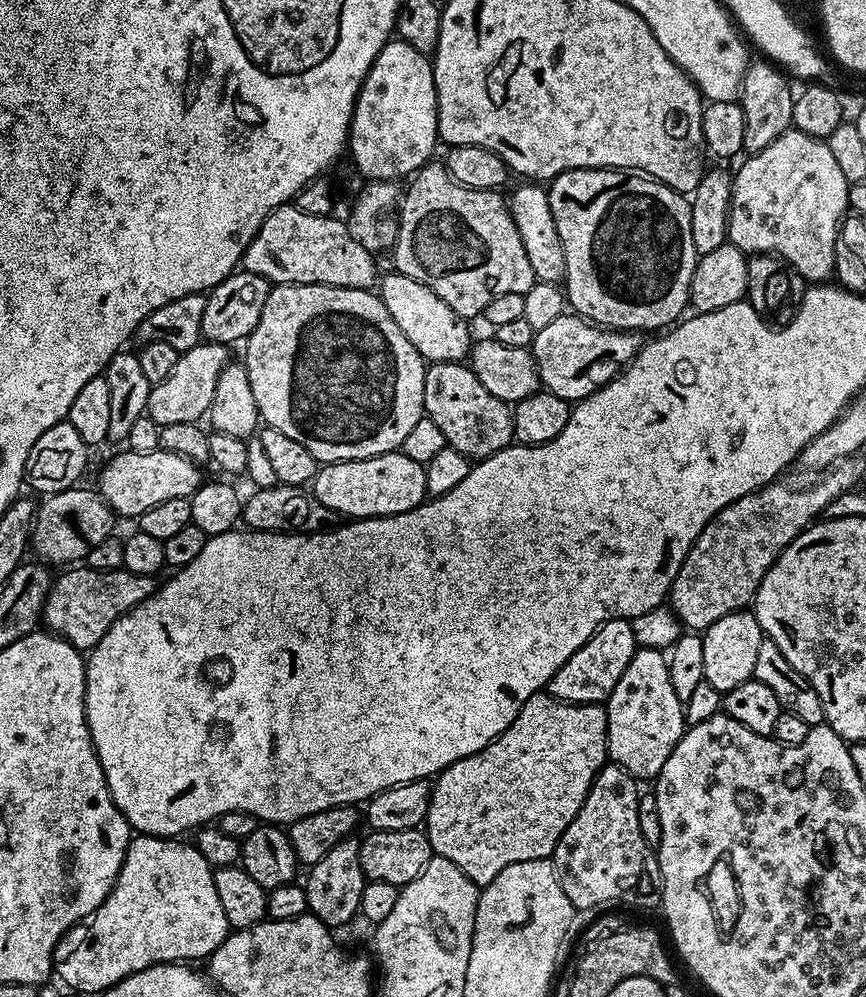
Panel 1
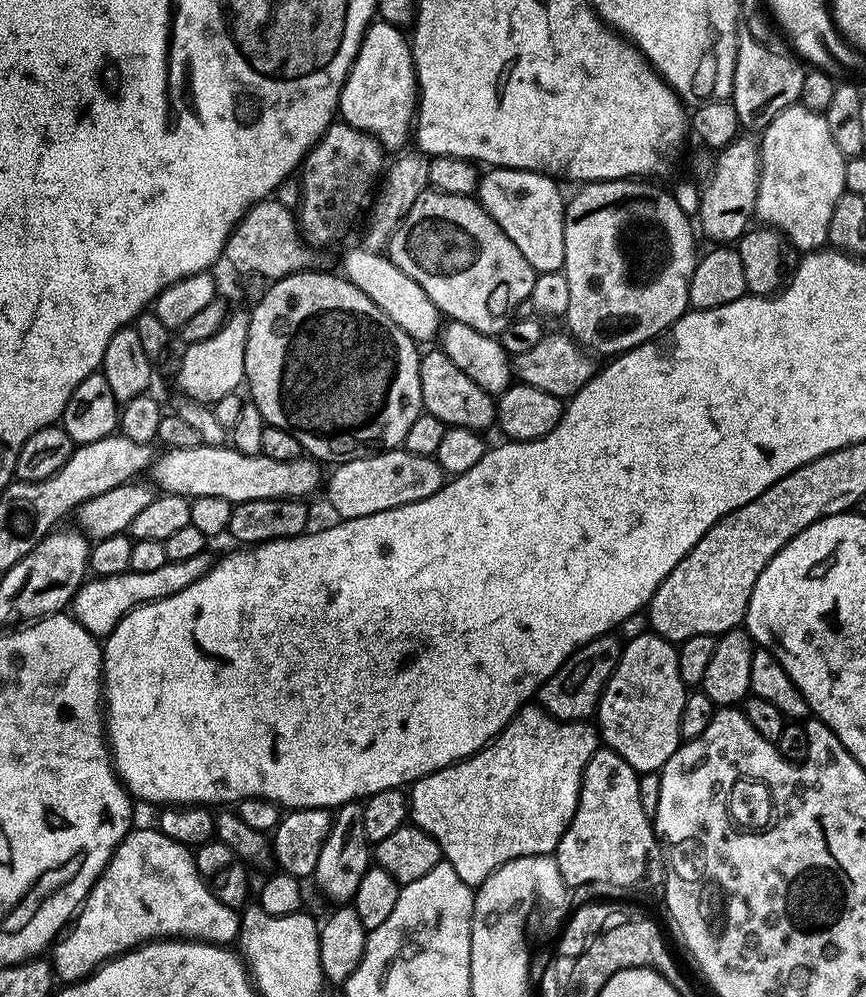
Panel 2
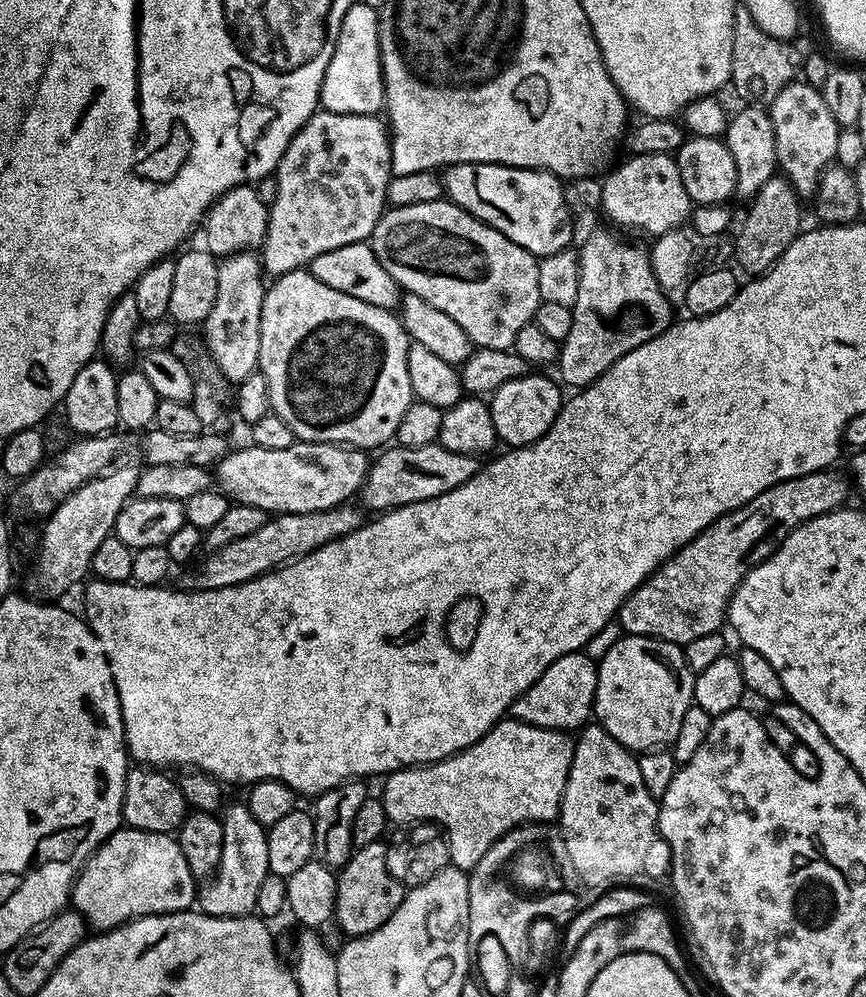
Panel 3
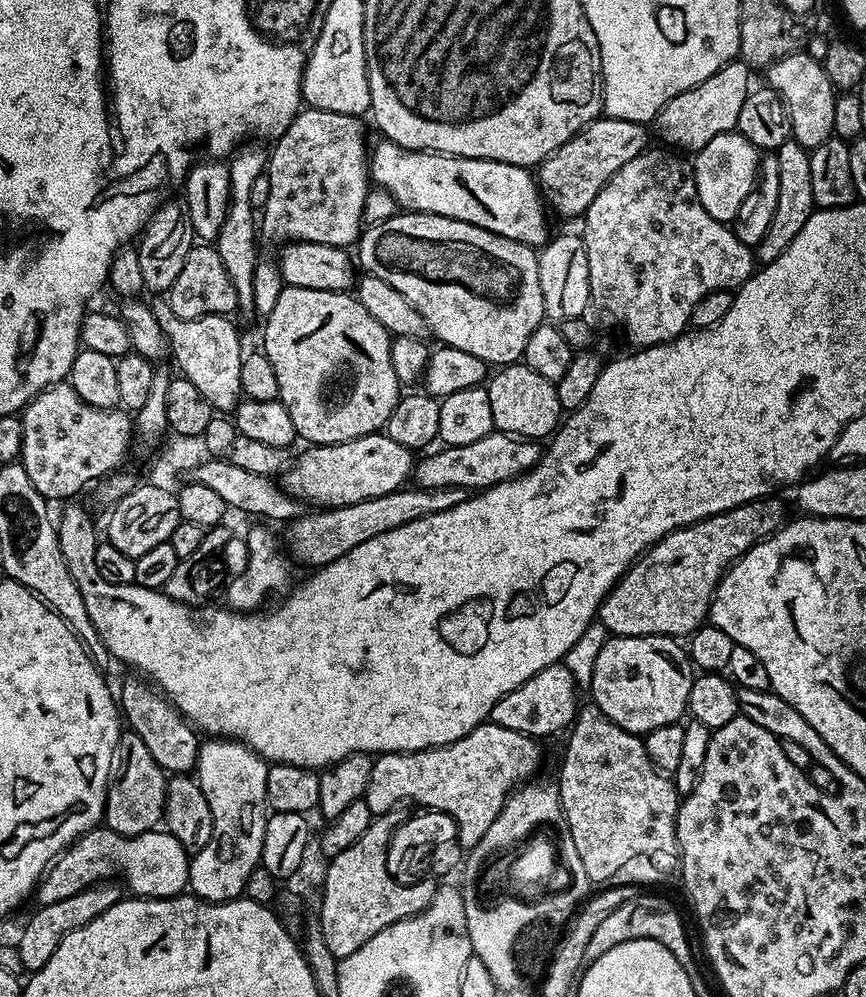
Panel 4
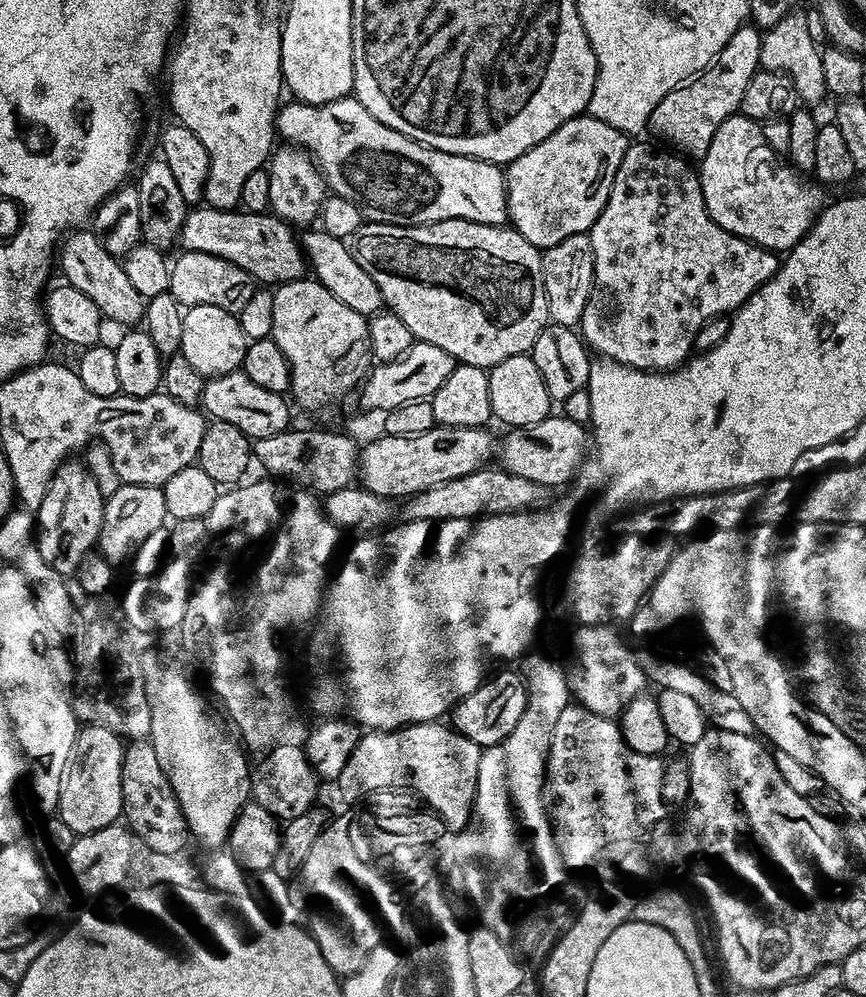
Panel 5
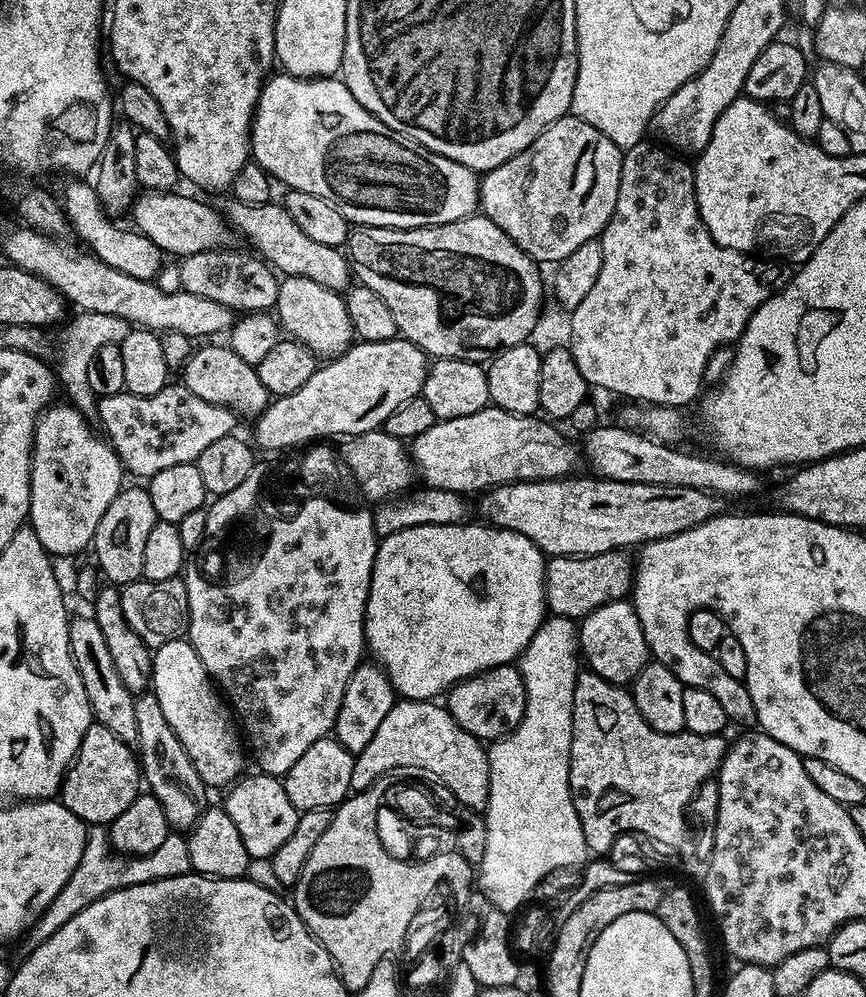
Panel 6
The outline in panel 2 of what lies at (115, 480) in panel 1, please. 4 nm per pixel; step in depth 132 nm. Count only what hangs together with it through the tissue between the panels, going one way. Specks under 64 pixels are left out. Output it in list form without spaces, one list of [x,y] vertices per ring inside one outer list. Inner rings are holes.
[[[202,443],[189,448],[169,448],[161,453],[152,461],[150,480],[161,493],[169,496],[221,496],[231,504],[241,504],[258,498],[308,498],[322,484],[321,465],[311,458],[283,464],[263,454],[251,456],[231,446]]]

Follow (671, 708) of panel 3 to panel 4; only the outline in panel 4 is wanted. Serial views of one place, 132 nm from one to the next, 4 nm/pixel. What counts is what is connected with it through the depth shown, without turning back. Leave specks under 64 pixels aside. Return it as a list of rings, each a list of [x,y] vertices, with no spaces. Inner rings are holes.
[[[612,636],[602,646],[594,663],[593,680],[590,687],[595,707],[606,714],[622,730],[643,734],[658,730],[658,726],[670,726],[688,712],[690,686],[694,679],[694,665],[685,649],[680,648],[670,636]]]

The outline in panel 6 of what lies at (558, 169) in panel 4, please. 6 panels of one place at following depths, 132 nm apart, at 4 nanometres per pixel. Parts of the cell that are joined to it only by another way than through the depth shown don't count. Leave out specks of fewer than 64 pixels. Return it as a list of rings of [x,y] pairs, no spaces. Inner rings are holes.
[[[569,114],[554,121],[532,143],[530,151],[520,152],[514,158],[502,162],[502,166],[483,173],[479,211],[488,216],[490,222],[506,233],[527,256],[545,265],[555,265],[574,254],[582,242],[597,239],[610,222],[614,214],[614,202],[618,202],[621,159],[622,149],[610,142],[602,130]]]

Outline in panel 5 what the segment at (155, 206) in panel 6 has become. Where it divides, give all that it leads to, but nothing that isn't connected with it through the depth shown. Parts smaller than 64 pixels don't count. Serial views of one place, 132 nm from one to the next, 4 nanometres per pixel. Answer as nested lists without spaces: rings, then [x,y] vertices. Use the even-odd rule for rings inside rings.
[[[196,206],[188,213],[186,222],[180,231],[178,244],[186,252],[205,252],[206,254],[214,254],[218,258],[226,258],[226,262],[234,262],[234,266],[242,266],[242,270],[246,270],[246,274],[250,274],[261,285],[276,286],[289,284],[292,280],[303,280],[309,271],[301,241],[292,232],[295,231],[285,224],[279,216],[268,212],[246,212]]]

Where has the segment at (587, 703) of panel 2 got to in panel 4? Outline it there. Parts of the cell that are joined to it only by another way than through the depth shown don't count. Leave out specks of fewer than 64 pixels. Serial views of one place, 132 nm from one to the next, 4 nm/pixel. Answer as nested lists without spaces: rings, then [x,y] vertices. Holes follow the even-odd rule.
[[[564,662],[551,664],[546,666],[546,670],[534,674],[534,678],[530,678],[522,686],[503,696],[493,706],[490,720],[493,724],[506,726],[506,730],[518,730],[533,738],[552,736],[560,731],[563,733],[576,718],[578,711],[576,694],[578,687],[566,664]]]

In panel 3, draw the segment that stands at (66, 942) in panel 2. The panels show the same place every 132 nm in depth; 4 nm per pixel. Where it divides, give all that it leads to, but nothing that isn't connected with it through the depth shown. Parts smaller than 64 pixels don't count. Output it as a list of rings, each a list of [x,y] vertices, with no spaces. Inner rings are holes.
[[[121,826],[109,836],[85,862],[72,885],[70,904],[87,922],[89,929],[97,933],[109,932],[139,916],[157,916],[171,912],[189,911],[198,900],[198,881],[190,874],[186,858],[182,855],[180,841],[166,832],[147,832],[144,828]]]

